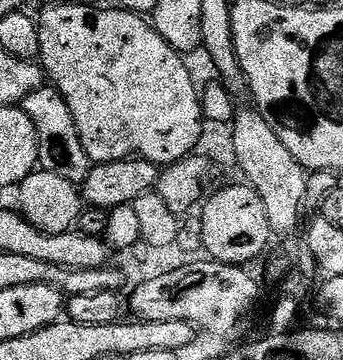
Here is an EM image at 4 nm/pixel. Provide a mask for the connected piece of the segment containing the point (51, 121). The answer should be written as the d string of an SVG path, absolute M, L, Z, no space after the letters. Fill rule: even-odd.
M43 84L36 88L36 92L21 102L28 120L36 128L38 137L38 166L56 176L64 176L64 180L75 184L82 183L88 176L91 168L91 160L88 152L84 152L84 144L80 140L80 132L76 132L76 120L72 120L72 108L64 100L64 96L56 87Z

